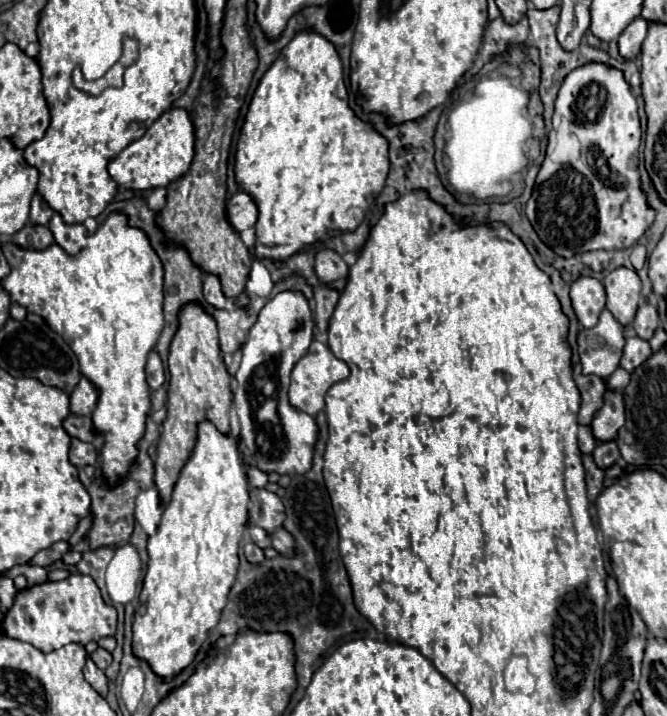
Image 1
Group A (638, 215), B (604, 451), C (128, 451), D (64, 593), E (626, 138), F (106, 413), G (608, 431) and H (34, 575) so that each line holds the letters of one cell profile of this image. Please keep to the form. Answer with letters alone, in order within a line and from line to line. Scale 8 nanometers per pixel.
A E
B
C F
D
G
H

